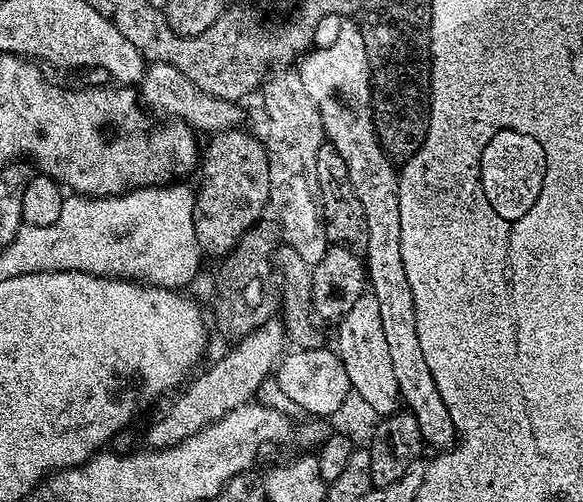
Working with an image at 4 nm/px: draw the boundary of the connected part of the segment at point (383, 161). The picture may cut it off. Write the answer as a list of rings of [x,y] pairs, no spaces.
[[[350,19],[343,20],[339,25],[342,26],[334,42],[323,49],[311,48],[297,62],[296,71],[308,95],[312,95],[320,107],[326,141],[340,151],[340,159],[344,159],[344,167],[348,167],[348,179],[352,179],[356,199],[360,199],[360,207],[364,207],[364,219],[368,219],[368,243],[364,246],[368,289],[380,303],[380,323],[384,323],[384,340],[392,358],[392,375],[396,375],[398,396],[416,419],[423,442],[427,446],[435,445],[435,450],[445,451],[455,444],[456,434],[452,415],[448,415],[448,407],[444,399],[440,399],[440,391],[436,391],[436,379],[432,379],[432,371],[428,371],[424,351],[420,348],[420,337],[416,335],[412,287],[408,287],[404,259],[400,257],[399,170],[382,150],[378,132],[374,130],[370,64],[362,30]]]

